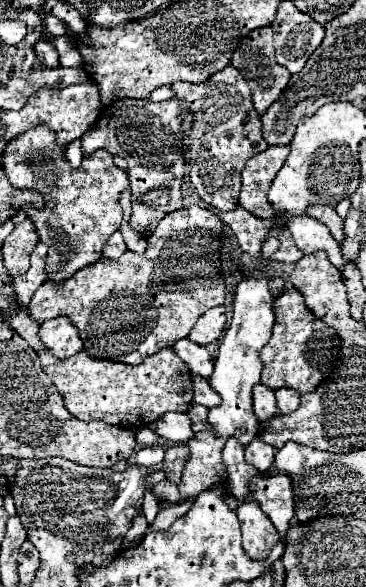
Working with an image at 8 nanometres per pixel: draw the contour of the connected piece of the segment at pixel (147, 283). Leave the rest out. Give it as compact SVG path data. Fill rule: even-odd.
M200 206L180 208L168 214L168 218L160 220L158 228L152 232L152 246L144 254L126 252L116 260L100 258L98 262L80 268L62 284L46 280L32 296L28 304L28 314L38 324L50 318L66 316L78 328L84 350L88 350L92 358L140 364L146 360L146 356L152 356L162 348L174 346L174 342L186 338L198 318L204 314L204 310L224 304L226 288L222 266L224 262L232 262L236 258L242 258L242 264L254 264L250 262L252 258L240 250L232 230L228 230L228 226L214 212Z

